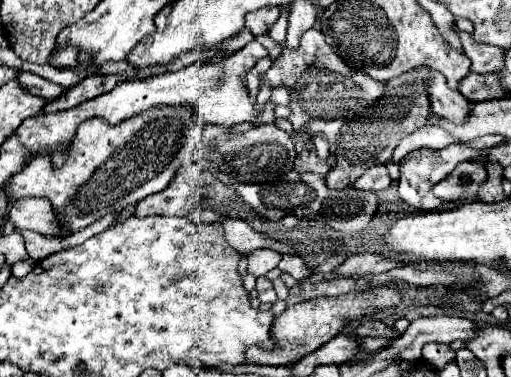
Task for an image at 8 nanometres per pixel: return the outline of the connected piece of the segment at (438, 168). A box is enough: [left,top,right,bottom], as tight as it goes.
[399,144,481,212]

